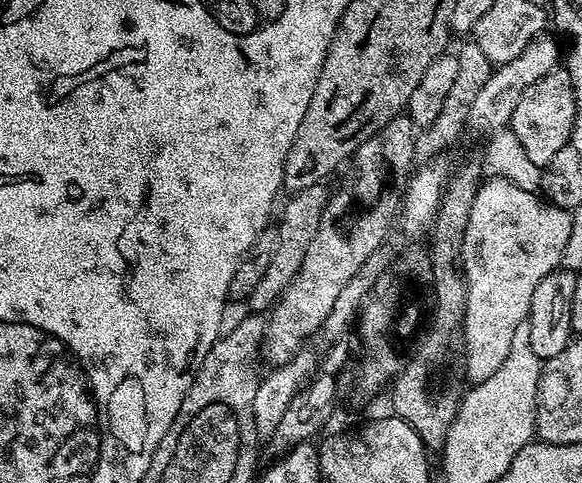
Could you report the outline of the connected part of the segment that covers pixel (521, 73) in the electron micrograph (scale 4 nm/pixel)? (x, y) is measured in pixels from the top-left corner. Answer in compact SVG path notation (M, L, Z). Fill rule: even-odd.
M549 35L532 39L532 43L528 43L528 47L520 51L520 55L516 55L516 59L497 66L488 81L484 83L484 87L477 92L470 111L469 128L486 135L491 130L509 125L512 111L516 111L516 103L520 103L520 95L528 91L528 87L532 87L536 79L544 79L544 75L559 68L559 65L560 49L558 53L558 45Z

